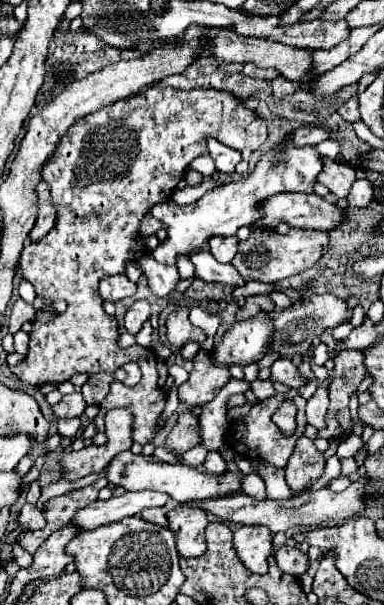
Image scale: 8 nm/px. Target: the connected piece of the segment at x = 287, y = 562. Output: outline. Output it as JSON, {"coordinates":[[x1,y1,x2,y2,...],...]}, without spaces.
{"coordinates":[[283,545,277,553,277,563,279,567,285,569,285,573,293,575,293,577,301,577,307,571,307,555,301,553,297,547,287,547]]}

